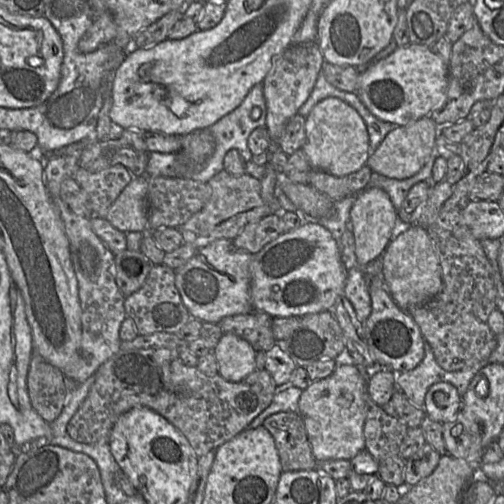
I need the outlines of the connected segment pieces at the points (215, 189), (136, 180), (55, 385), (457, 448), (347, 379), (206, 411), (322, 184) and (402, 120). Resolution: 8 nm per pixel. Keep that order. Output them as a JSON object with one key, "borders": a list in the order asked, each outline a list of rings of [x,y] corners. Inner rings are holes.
{"borders":[[[[223,169],[208,181],[208,185],[211,187],[211,196],[205,206],[178,228],[184,243],[197,249],[218,239],[233,240],[249,223],[275,213],[274,208],[261,196],[260,180],[248,173],[234,176]]],[[[145,175],[133,177],[111,205],[105,219],[124,233],[149,231],[148,181]]],[[[32,349],[27,390],[32,407],[46,422],[60,415],[67,399],[65,376],[36,349]]],[[[460,410],[453,420],[442,424],[447,453],[456,458],[463,458],[473,470],[481,466],[485,449],[481,444],[481,434],[475,421]],[[459,424],[462,426],[461,434],[453,435],[453,427]]],[[[338,364],[330,376],[311,382],[302,391],[298,401],[299,413],[317,462],[351,460],[365,449],[366,390],[367,382],[355,364]]],[[[120,349],[94,373],[95,382],[67,425],[69,436],[80,443],[108,444],[117,419],[135,407],[153,410],[167,419],[188,440],[197,457],[215,451],[220,445],[246,429],[272,402],[277,385],[265,369],[254,370],[240,382],[228,382],[219,374],[209,377],[196,366],[186,366],[178,349]]],[[[367,165],[343,177],[336,177],[323,171],[312,169],[309,185],[327,195],[333,201],[339,201],[364,190],[370,181],[371,173],[372,170]]],[[[425,45],[397,47],[386,58],[359,74],[357,96],[382,121],[405,126],[430,115],[446,100],[449,65]]]]}

